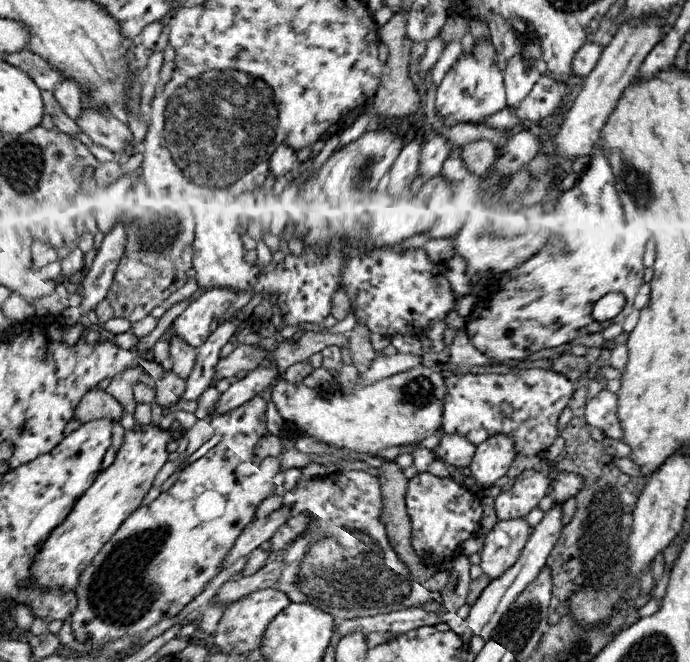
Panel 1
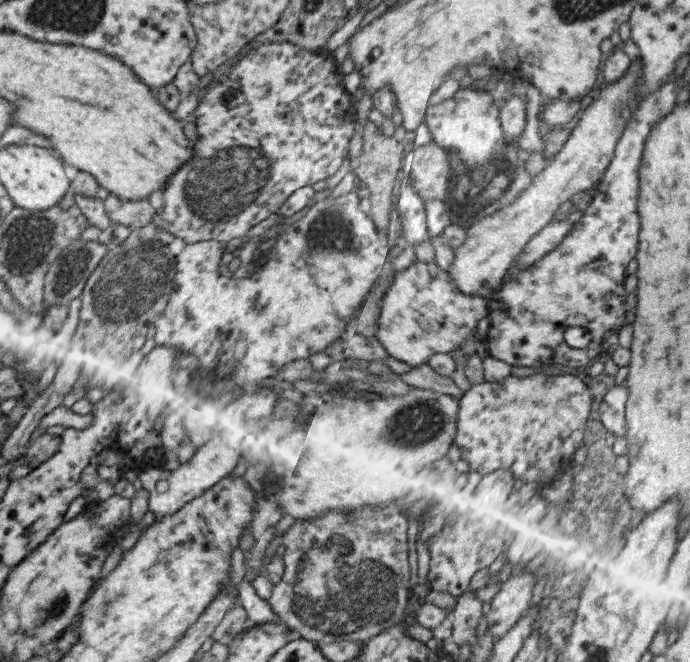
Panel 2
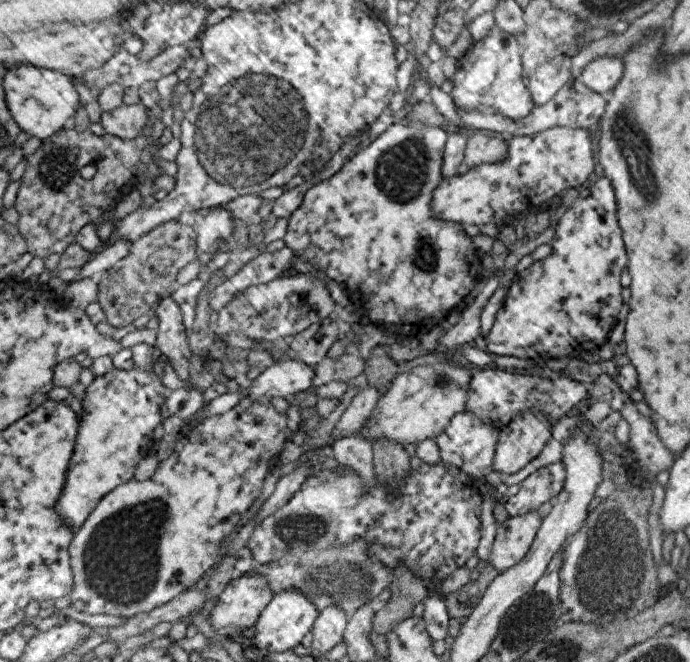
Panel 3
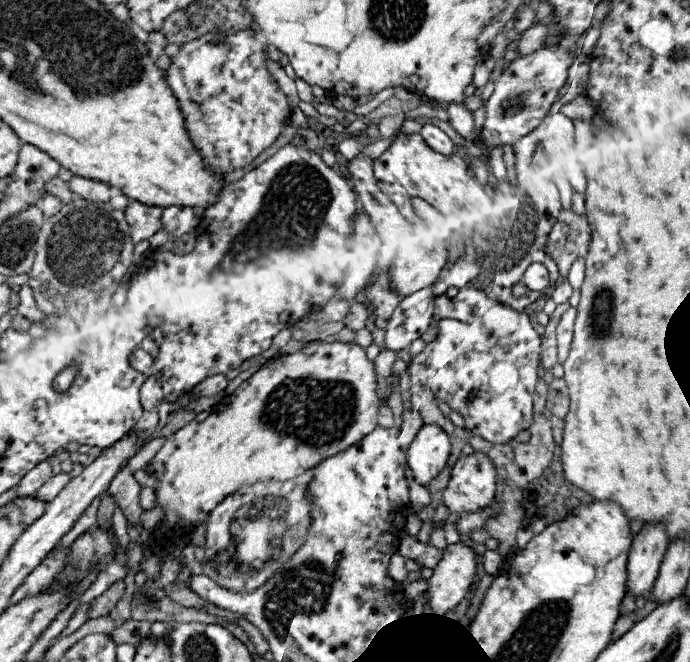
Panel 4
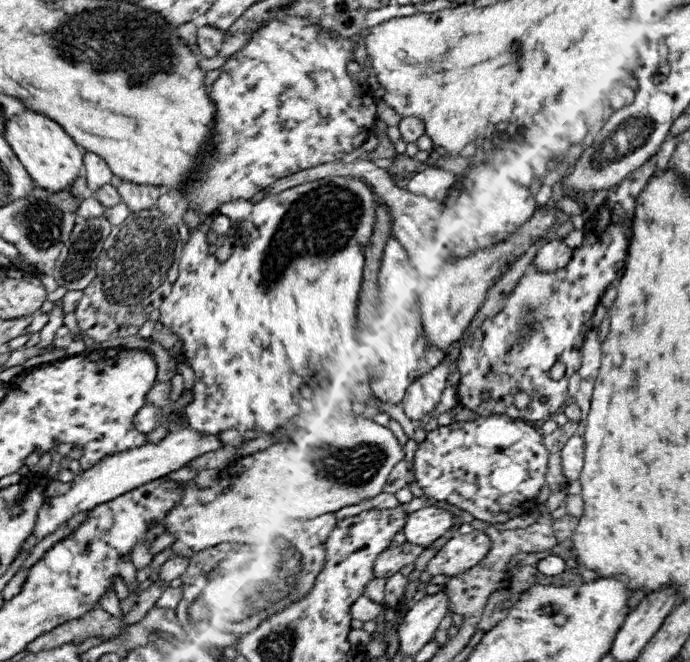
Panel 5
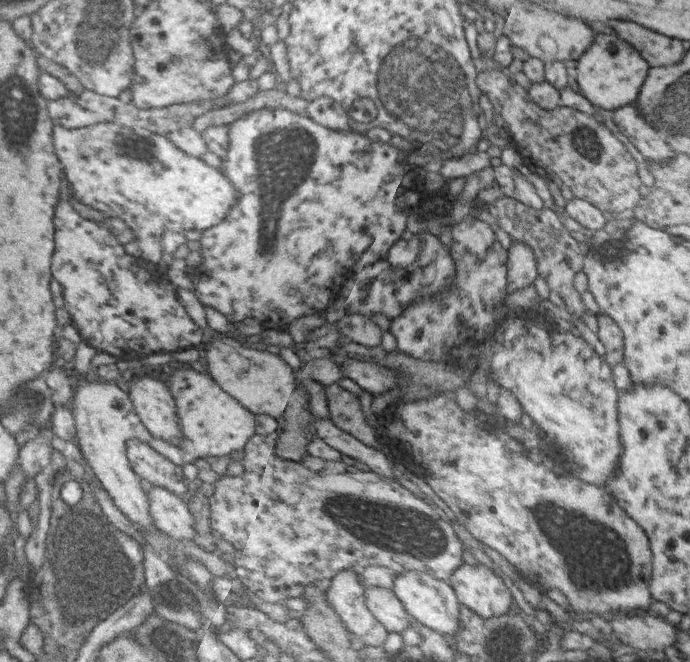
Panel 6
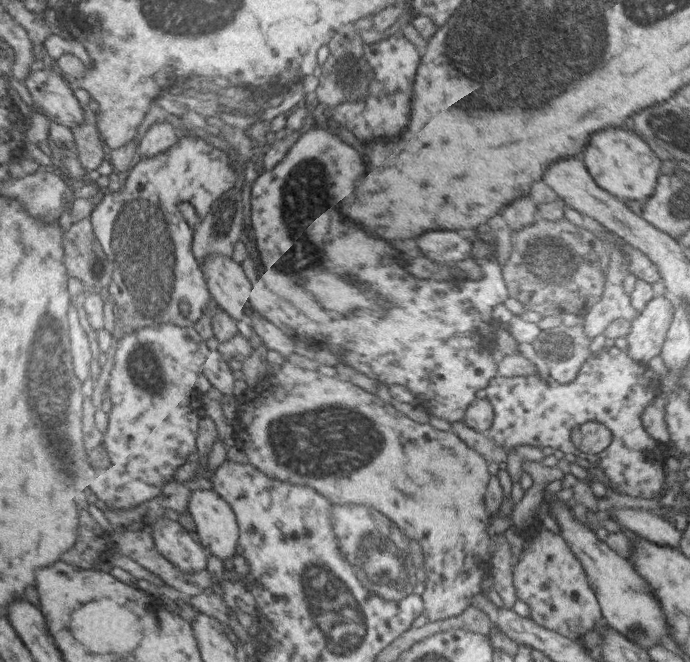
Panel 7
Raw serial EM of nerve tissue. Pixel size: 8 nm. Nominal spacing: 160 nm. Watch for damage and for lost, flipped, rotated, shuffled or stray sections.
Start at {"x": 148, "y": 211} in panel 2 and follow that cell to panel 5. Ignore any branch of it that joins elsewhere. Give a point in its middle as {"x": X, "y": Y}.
{"x": 137, "y": 198}

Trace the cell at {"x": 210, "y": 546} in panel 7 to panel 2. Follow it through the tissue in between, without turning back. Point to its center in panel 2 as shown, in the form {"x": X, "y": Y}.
{"x": 489, "y": 498}

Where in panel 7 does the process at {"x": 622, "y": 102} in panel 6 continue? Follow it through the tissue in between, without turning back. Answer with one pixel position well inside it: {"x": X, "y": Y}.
{"x": 620, "y": 166}

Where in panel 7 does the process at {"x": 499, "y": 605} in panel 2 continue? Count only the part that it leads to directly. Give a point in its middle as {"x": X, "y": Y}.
{"x": 220, "y": 657}

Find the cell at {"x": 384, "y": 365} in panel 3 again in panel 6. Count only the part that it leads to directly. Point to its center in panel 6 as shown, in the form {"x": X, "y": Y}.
{"x": 297, "y": 433}

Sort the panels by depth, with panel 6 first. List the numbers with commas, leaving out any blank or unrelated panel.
6, 3, 1, 2, 5, 4, 7

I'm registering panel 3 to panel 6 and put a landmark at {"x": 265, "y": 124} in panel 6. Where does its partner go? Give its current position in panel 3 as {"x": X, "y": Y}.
{"x": 418, "y": 131}

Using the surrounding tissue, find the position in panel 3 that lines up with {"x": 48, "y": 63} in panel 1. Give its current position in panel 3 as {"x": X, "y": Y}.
{"x": 93, "y": 75}

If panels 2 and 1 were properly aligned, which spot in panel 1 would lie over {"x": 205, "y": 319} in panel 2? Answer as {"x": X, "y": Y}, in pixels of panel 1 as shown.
{"x": 236, "y": 281}

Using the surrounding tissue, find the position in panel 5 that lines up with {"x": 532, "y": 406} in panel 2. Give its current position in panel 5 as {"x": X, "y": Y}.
{"x": 484, "y": 453}

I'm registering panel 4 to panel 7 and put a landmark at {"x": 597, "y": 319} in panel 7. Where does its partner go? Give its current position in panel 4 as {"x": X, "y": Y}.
{"x": 39, "y": 311}

